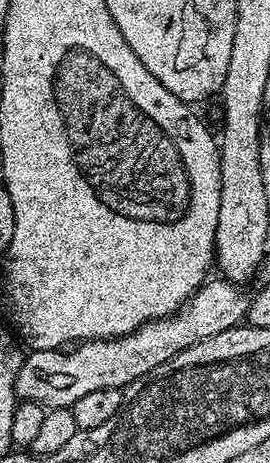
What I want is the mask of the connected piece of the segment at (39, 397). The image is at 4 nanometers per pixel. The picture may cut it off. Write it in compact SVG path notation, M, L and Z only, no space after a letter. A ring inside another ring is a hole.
M206 278L197 292L175 314L152 319L130 335L121 335L117 339L81 341L72 349L30 350L21 360L17 378L18 400L37 403L46 409L72 408L79 397L92 393L95 389L124 389L136 379L151 373L151 369L171 361L171 357L175 357L183 349L199 341L207 341L207 337L215 337L215 333L242 326L249 313L250 292L244 286L232 283L230 279L213 278Z

